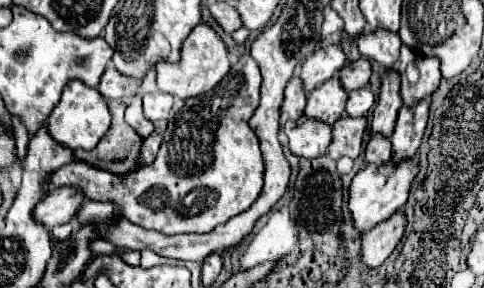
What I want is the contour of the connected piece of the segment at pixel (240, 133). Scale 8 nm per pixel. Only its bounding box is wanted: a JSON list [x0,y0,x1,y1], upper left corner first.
[42,55,262,235]

